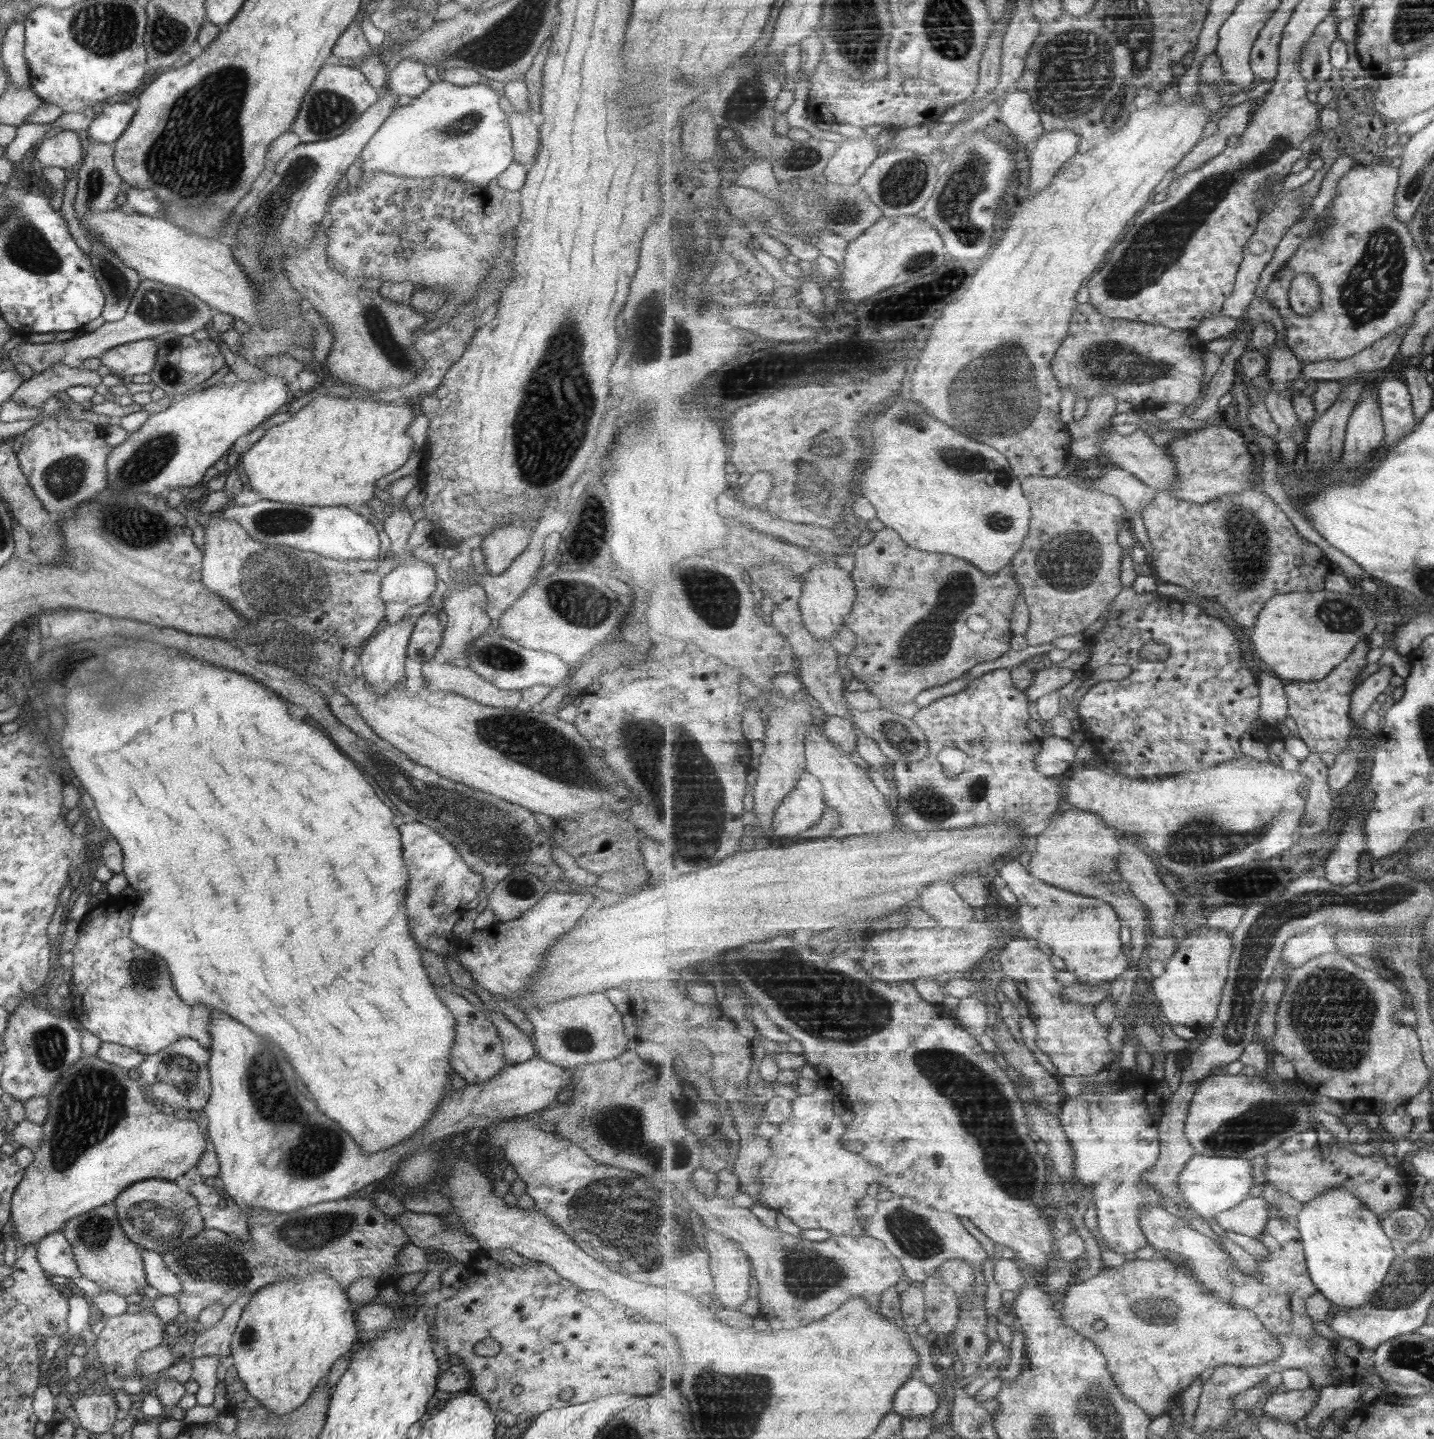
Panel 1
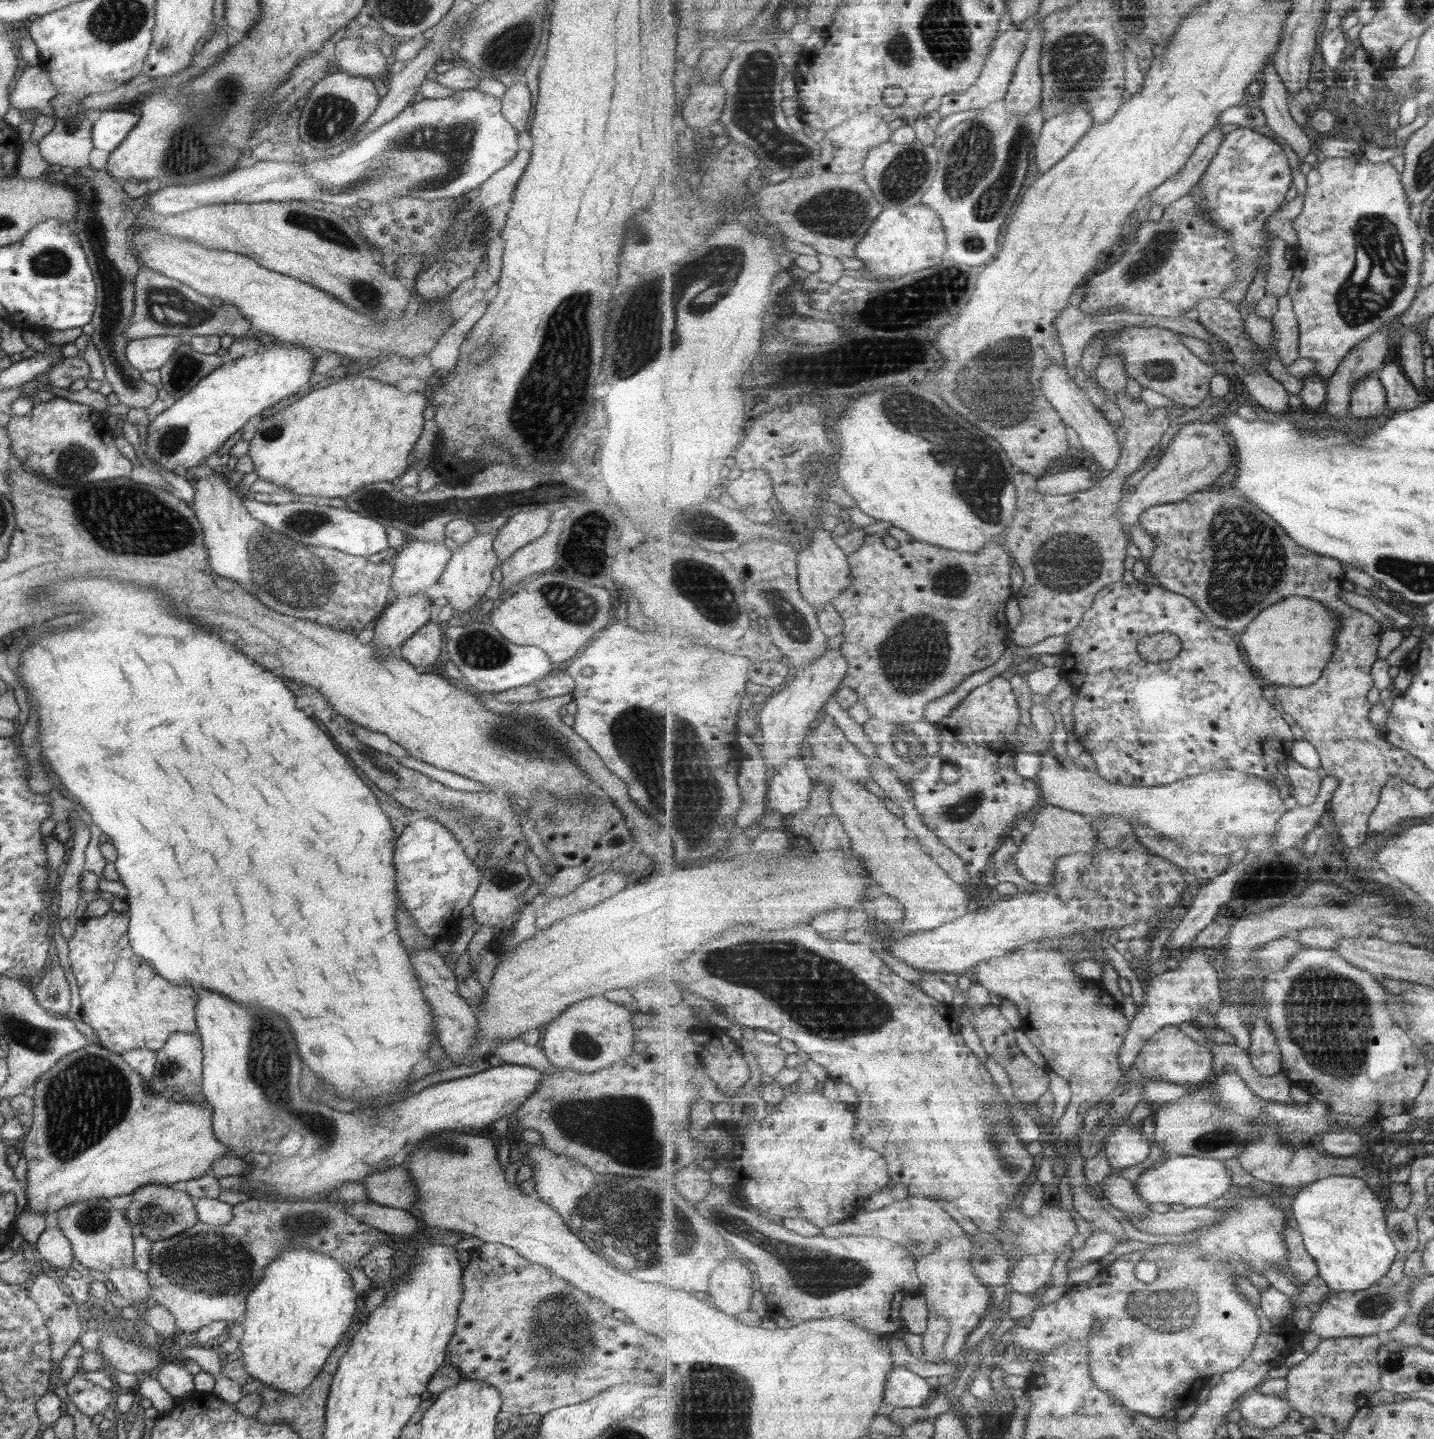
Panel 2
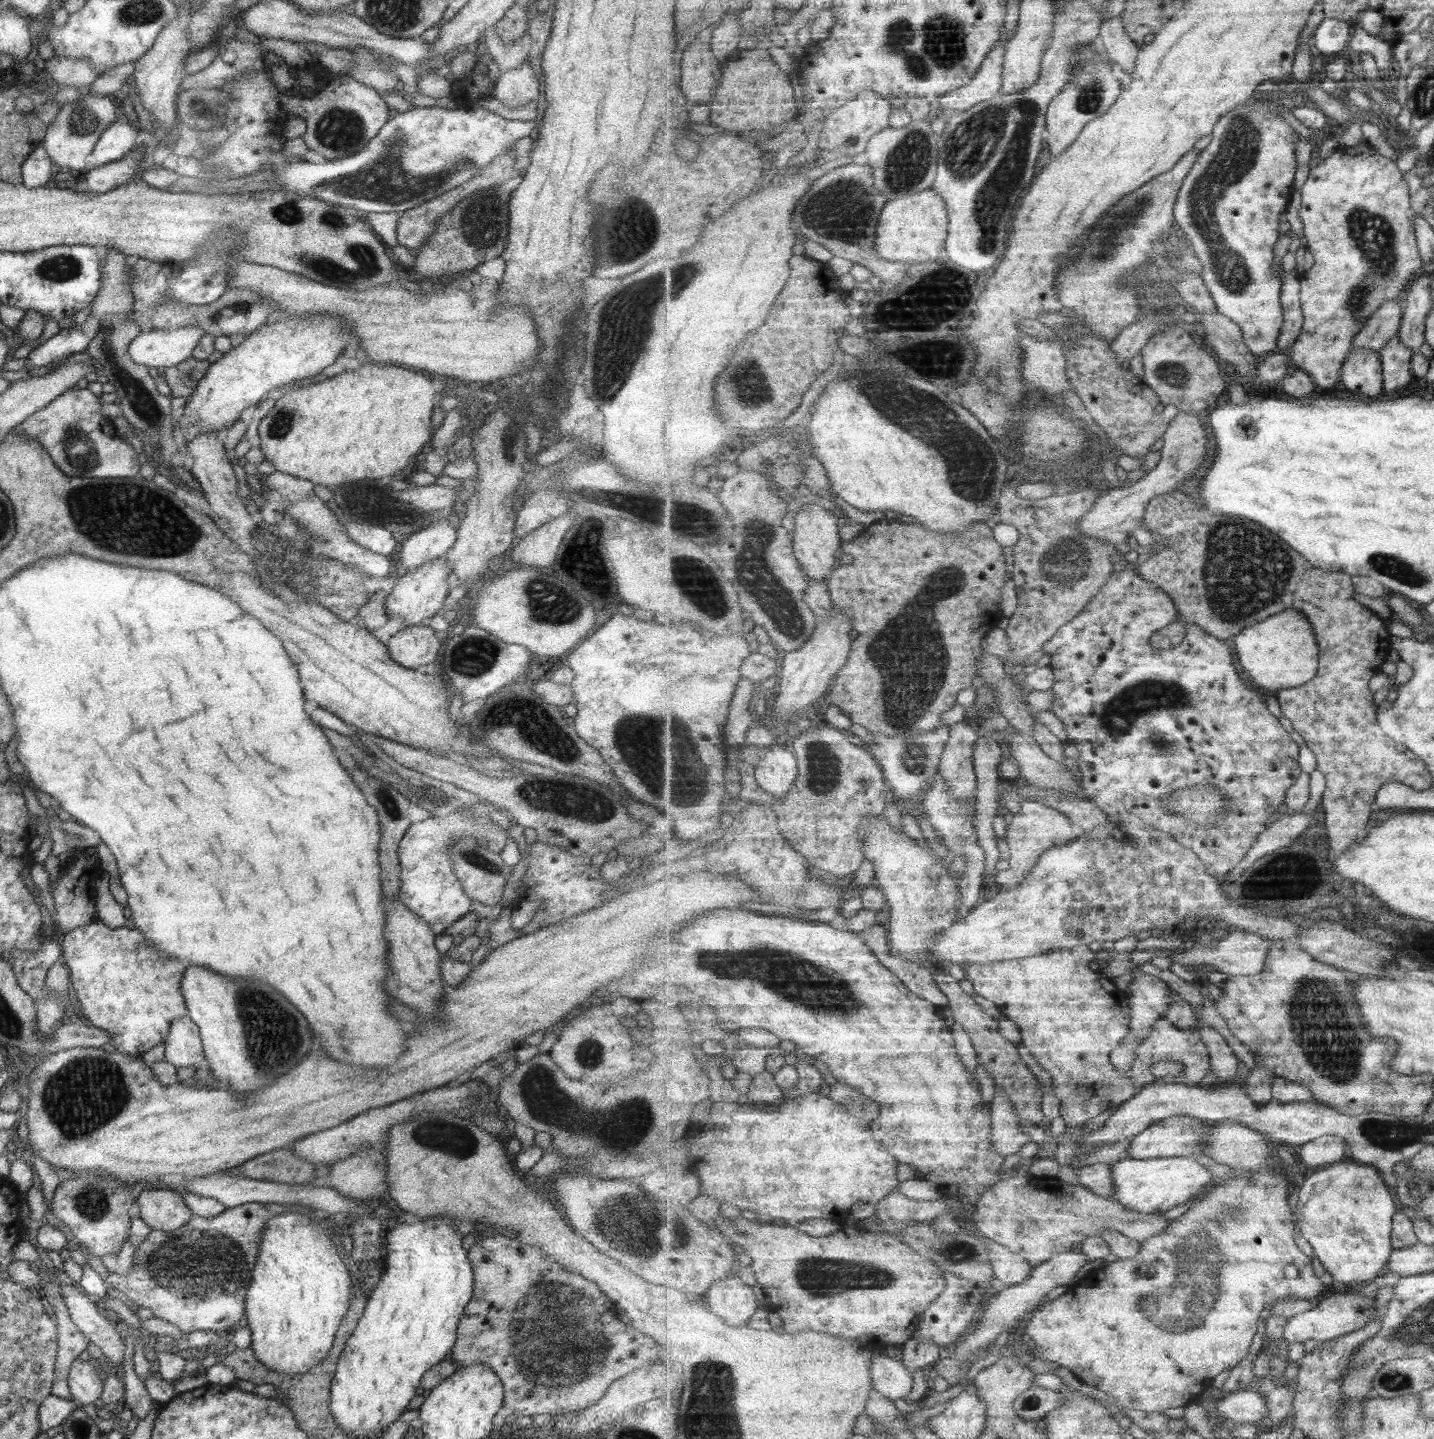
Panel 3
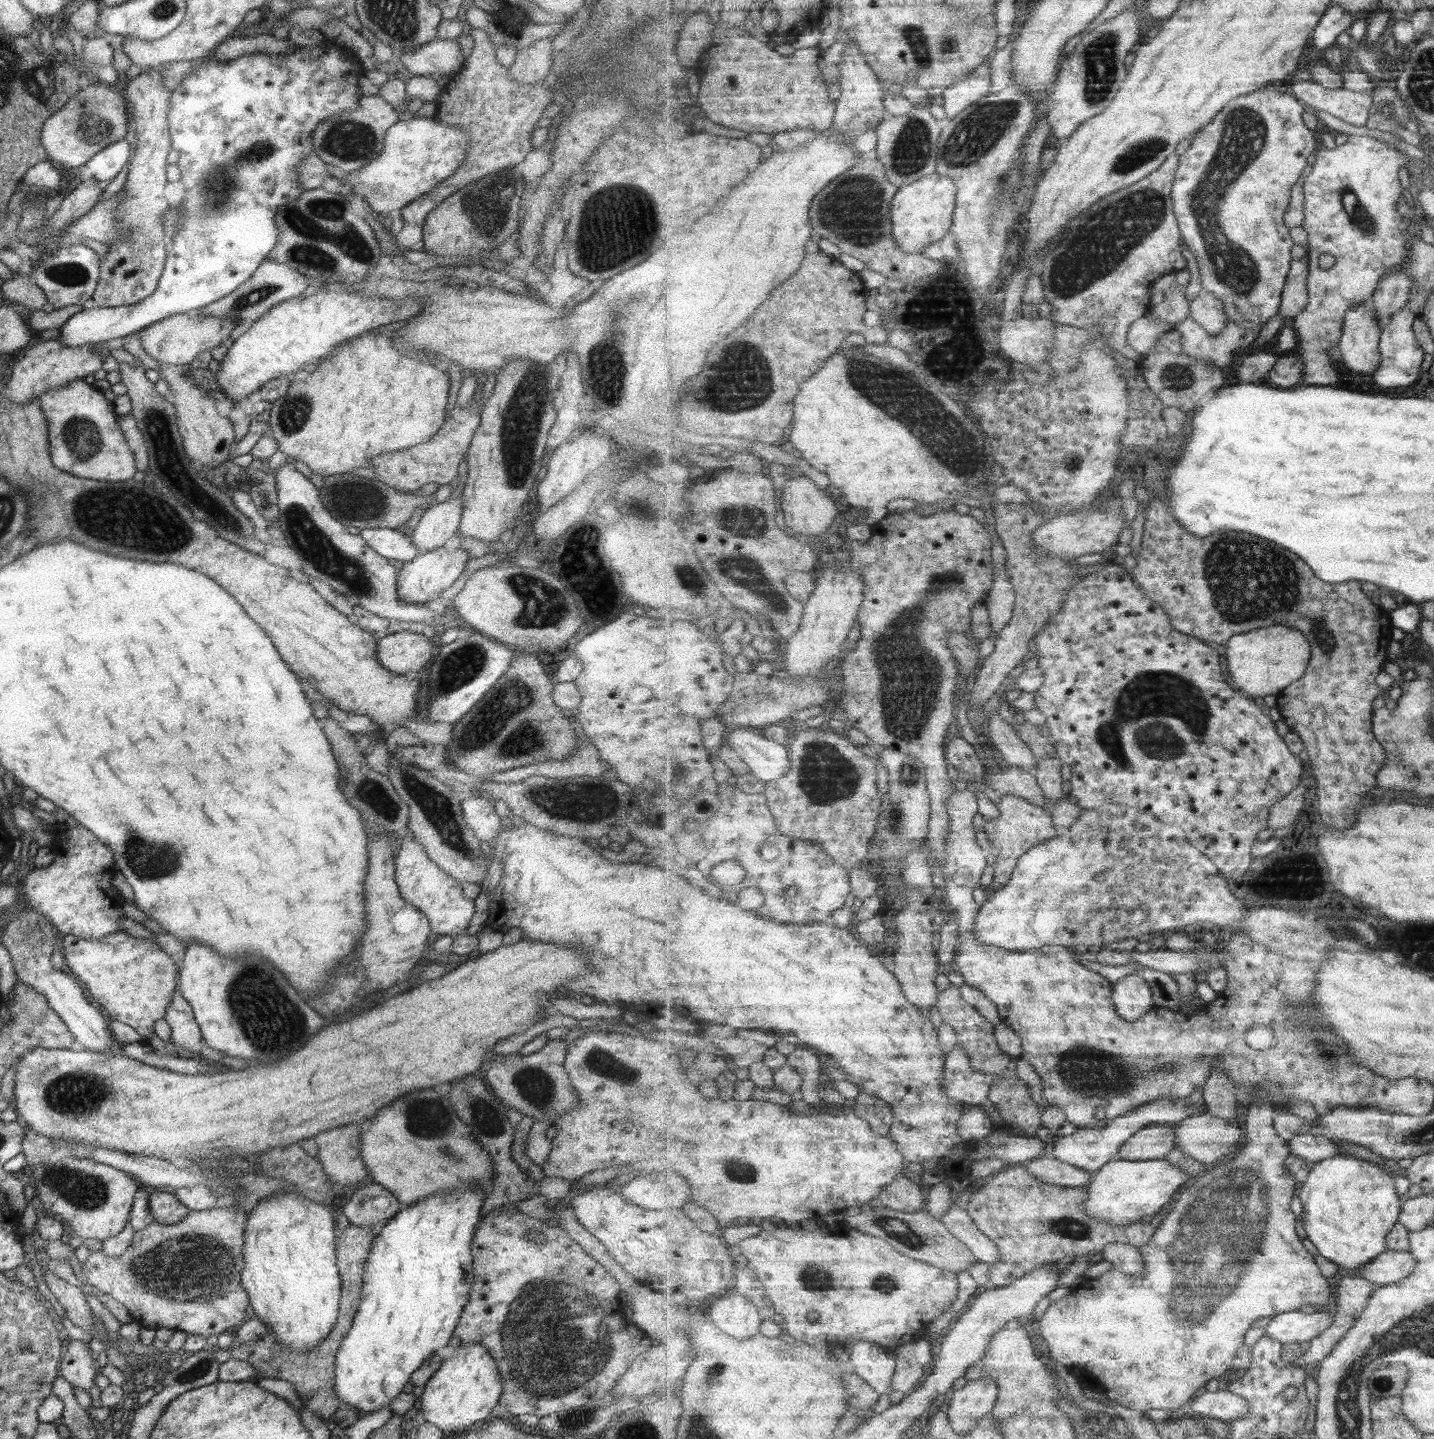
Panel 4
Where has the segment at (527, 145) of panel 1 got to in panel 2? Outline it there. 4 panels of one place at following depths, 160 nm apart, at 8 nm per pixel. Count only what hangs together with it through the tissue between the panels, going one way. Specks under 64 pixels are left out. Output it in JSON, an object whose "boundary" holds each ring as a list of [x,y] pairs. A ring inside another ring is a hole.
{"boundary":[[[523,81],[505,89],[503,97],[500,98],[500,111],[518,135],[526,131],[529,110],[531,110],[530,93]]]}

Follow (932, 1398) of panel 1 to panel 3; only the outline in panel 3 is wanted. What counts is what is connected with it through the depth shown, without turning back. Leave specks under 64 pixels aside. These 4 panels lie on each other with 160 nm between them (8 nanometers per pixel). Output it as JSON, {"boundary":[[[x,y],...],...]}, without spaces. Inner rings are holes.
{"boundary":[[[887,1352],[873,1354],[871,1378],[874,1388],[892,1401],[901,1400],[913,1390],[913,1376],[906,1366],[887,1356]]]}

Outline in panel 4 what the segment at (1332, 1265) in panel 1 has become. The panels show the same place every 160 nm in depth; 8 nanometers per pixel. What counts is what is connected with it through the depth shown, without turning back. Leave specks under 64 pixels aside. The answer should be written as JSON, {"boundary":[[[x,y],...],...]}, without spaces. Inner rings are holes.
{"boundary":[[[1339,1154],[1321,1162],[1315,1162],[1310,1170],[1307,1182],[1300,1184],[1302,1232],[1306,1242],[1321,1256],[1338,1264],[1340,1268],[1360,1272],[1366,1264],[1377,1258],[1388,1248],[1388,1234],[1400,1222],[1404,1198],[1397,1194],[1393,1181],[1395,1169],[1358,1159],[1349,1154]]]}

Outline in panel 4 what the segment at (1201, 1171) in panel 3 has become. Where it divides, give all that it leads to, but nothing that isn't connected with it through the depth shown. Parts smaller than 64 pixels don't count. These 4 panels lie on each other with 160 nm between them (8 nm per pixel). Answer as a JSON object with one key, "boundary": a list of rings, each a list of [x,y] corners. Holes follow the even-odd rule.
{"boundary":[[[1120,1158],[1108,1162],[1097,1174],[1092,1175],[1092,1181],[1086,1187],[1089,1193],[1084,1204],[1086,1213],[1118,1227],[1127,1226],[1140,1221],[1143,1216],[1159,1214],[1187,1180],[1188,1174],[1181,1167],[1165,1159],[1130,1161]]]}

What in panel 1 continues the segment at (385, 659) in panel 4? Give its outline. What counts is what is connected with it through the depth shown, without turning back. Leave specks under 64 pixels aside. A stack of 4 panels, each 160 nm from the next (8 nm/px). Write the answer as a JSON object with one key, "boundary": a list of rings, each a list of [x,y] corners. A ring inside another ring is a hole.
{"boundary":[[[426,611],[414,621],[406,656],[425,664],[433,658],[433,653],[441,642],[442,629],[439,620],[435,614]]]}

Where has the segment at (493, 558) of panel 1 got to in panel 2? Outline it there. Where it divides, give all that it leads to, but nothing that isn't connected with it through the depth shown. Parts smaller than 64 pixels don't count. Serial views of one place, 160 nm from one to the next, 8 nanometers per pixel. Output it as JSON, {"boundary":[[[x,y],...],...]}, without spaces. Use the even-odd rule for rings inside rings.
{"boundary":[[[529,510],[511,516],[501,528],[496,530],[492,549],[500,562],[505,562],[523,545],[539,538],[547,528],[549,512],[547,510]]]}

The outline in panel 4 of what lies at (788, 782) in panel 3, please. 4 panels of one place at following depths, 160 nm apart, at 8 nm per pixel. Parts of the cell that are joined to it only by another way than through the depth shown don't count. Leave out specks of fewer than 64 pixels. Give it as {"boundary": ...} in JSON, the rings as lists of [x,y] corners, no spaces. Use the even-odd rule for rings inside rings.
{"boundary":[[[751,727],[730,728],[726,744],[749,765],[751,772],[766,784],[777,782],[791,768],[788,745],[774,742],[765,734],[757,734]]]}

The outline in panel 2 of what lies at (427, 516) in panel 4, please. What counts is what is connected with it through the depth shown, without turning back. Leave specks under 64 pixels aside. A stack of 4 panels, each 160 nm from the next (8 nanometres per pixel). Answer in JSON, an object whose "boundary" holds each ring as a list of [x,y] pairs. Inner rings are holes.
{"boundary":[[[417,539],[407,540],[406,543],[398,549],[397,558],[393,562],[392,573],[390,576],[390,588],[398,595],[404,596],[422,596],[424,592],[433,584],[436,584],[445,570],[446,564],[450,559],[451,551],[442,543],[421,542]]]}

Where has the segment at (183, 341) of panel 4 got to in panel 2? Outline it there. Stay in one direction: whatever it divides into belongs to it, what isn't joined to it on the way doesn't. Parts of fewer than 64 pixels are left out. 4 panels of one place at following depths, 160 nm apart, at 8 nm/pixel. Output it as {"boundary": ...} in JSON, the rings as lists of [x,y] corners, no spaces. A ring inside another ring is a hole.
{"boundary":[[[152,336],[127,341],[125,346],[125,361],[139,373],[145,370],[157,370],[177,350],[183,336]]]}

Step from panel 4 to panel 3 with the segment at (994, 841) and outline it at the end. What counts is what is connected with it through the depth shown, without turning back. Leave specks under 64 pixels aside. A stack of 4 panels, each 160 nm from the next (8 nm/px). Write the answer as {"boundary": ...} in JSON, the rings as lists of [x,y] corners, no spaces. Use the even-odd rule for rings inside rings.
{"boundary":[[[1020,799],[1020,805],[1019,813],[1013,816],[1009,825],[1006,825],[1007,835],[1005,835],[1005,840],[1010,851],[1008,859],[1010,868],[995,872],[993,879],[998,884],[1007,884],[1007,886],[1009,884],[1013,884],[1013,886],[1021,884],[1025,877],[1031,873],[1031,869],[1037,867],[1039,857],[1043,853],[1053,849],[1053,847],[1071,845],[1077,839],[1079,832],[1066,814],[1043,802]]]}

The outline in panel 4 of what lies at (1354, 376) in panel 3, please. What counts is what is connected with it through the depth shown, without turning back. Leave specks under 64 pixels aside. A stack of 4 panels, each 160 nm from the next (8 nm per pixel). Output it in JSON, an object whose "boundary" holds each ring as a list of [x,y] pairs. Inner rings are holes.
{"boundary":[[[1371,300],[1356,304],[1346,313],[1344,334],[1337,347],[1339,356],[1335,361],[1343,363],[1353,375],[1373,377],[1382,360],[1382,332]]]}

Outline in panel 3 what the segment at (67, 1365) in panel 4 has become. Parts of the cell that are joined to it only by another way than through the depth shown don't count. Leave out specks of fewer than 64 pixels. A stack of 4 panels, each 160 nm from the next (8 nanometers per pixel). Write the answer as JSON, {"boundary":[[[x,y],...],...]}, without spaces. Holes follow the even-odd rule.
{"boundary":[[[75,1359],[68,1373],[68,1388],[72,1400],[80,1405],[93,1404],[101,1396],[103,1382],[98,1378],[98,1367],[93,1362]]]}

